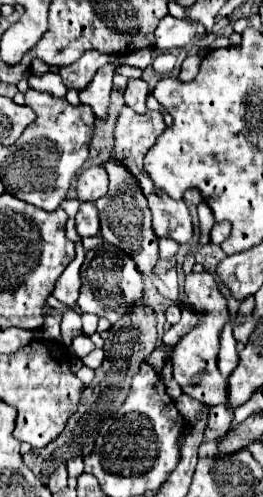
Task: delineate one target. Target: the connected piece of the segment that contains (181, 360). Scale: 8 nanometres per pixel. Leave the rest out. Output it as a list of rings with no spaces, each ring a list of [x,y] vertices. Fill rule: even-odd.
[[[191,272],[185,278],[185,298],[187,302],[191,302],[197,310],[205,312],[199,326],[193,328],[189,334],[185,334],[181,338],[181,342],[170,349],[170,355],[161,371],[161,380],[169,381],[172,379],[172,359],[173,358],[173,378],[177,380],[177,384],[181,386],[181,390],[185,394],[189,394],[191,398],[205,402],[209,406],[217,406],[217,404],[225,404],[227,402],[227,384],[225,378],[219,374],[217,370],[217,352],[219,352],[219,334],[223,324],[229,320],[229,312],[227,312],[227,302],[221,296],[215,278],[209,272],[201,272],[195,274]],[[173,353],[173,356],[171,356]],[[219,376],[219,378],[215,378]]]

